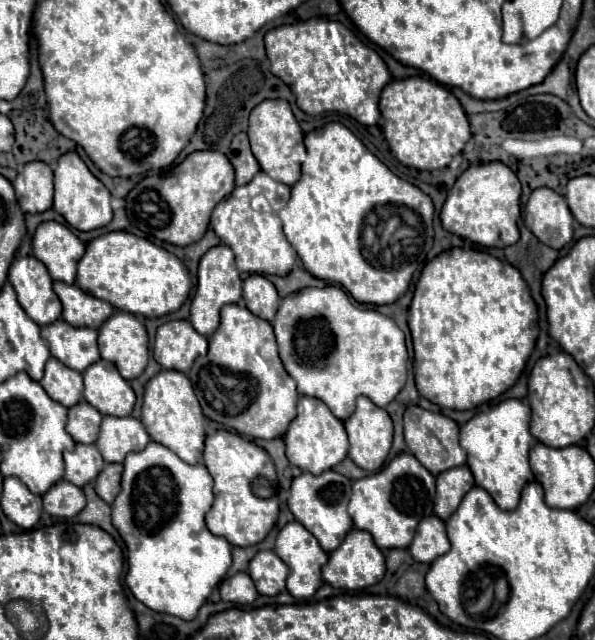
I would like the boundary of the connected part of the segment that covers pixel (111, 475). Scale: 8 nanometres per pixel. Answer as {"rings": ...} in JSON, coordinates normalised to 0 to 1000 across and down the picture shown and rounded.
{"rings":[[[180,725],[160,747],[160,769],[166,772],[166,778],[180,781],[180,788],[187,788],[200,772],[203,741],[207,741],[207,725]]]}

